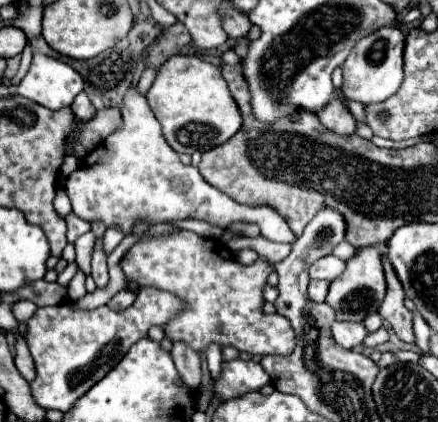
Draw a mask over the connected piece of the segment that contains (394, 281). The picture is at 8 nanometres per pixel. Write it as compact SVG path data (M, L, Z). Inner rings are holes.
M383 249L383 267L385 267L385 277L387 277L387 295L379 307L379 315L393 327L399 339L407 343L415 343L413 337L413 313L403 305L405 291L401 287L401 281L397 279L397 273L393 271L393 265L389 263L387 249Z

